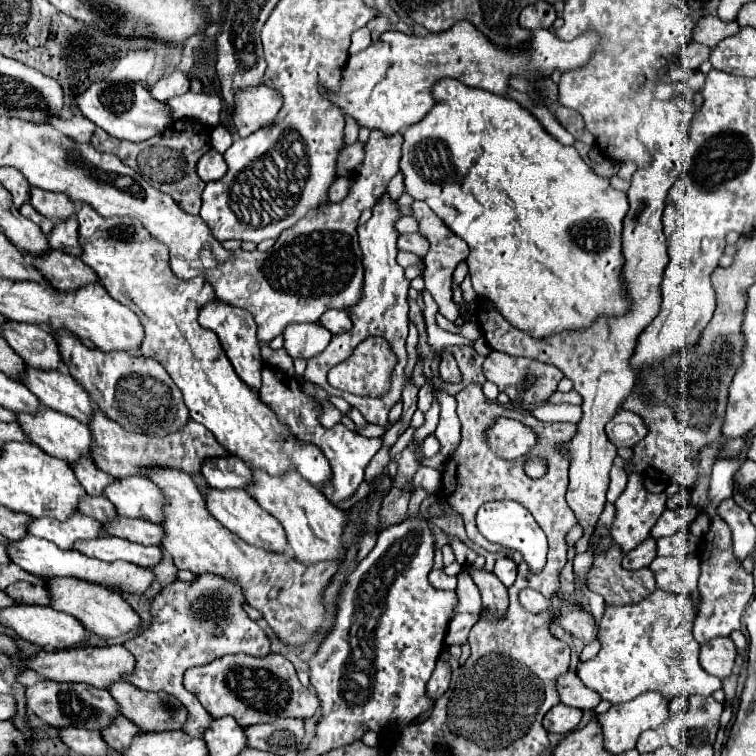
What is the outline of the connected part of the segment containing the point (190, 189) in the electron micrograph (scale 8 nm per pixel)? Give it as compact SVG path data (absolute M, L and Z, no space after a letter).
M174 121L168 127L168 131L170 131L168 135L154 135L154 137L150 137L146 141L140 141L140 143L100 135L98 145L100 145L100 151L108 151L108 153L114 151L120 157L122 163L132 167L140 175L144 175L144 179L152 187L156 187L158 191L170 195L178 203L178 207L182 207L182 211L186 211L188 215L198 215L200 195L204 191L204 183L196 175L196 163L210 149L208 147L210 137L196 135L192 131L190 121Z

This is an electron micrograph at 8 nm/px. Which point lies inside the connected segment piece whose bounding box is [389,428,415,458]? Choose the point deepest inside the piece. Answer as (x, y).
(404, 439)

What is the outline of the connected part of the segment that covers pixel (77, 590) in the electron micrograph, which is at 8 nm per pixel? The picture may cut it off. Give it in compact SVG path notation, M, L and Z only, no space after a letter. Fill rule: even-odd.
M54 577L54 579L44 579L48 597L50 597L50 607L56 611L68 613L76 617L88 633L100 635L100 637L118 637L118 635L128 635L138 629L140 619L138 613L120 597L120 593L114 593L112 589L86 581L86 579L76 579L76 577Z

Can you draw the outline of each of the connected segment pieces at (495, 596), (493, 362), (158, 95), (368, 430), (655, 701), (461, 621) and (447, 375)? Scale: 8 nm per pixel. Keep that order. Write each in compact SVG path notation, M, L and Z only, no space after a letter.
M470 567L466 569L466 573L472 577L474 585L478 587L480 591L480 597L482 597L482 613L492 613L492 615L498 615L504 613L508 609L508 595L506 595L506 587L500 583L500 579L486 571L486 569L476 569L476 567Z
M490 351L490 355L484 361L484 375L488 381L496 383L502 393L506 393L512 401L524 403L524 405L542 405L546 399L556 391L558 381L562 379L562 371L554 365L540 363L536 359L526 357L512 357L500 351Z
M174 71L166 77L162 77L152 89L150 89L150 95L164 103L168 97L176 97L180 93L186 93L188 91L188 85L190 85L190 75L188 73L182 73L182 71Z
M368 424L365 427L356 428L356 431L359 434L367 438L375 438L375 437L383 436L386 430L387 430L386 427L382 427L382 426L374 425L374 424Z
M650 691L650 693L642 693L632 701L626 703L618 703L612 705L606 713L598 715L598 723L602 729L602 739L604 739L604 747L606 751L610 751L612 755L624 753L628 749L634 747L634 743L638 741L640 733L646 729L656 729L660 727L664 721L668 719L668 703L666 699L662 699L662 695Z
M456 614L456 617L450 619L448 631L446 631L446 643L448 645L462 645L468 641L468 633L478 621L479 614Z
M450 351L442 353L442 361L440 361L440 379L444 383L460 383L462 381L462 373L456 365L456 359Z

